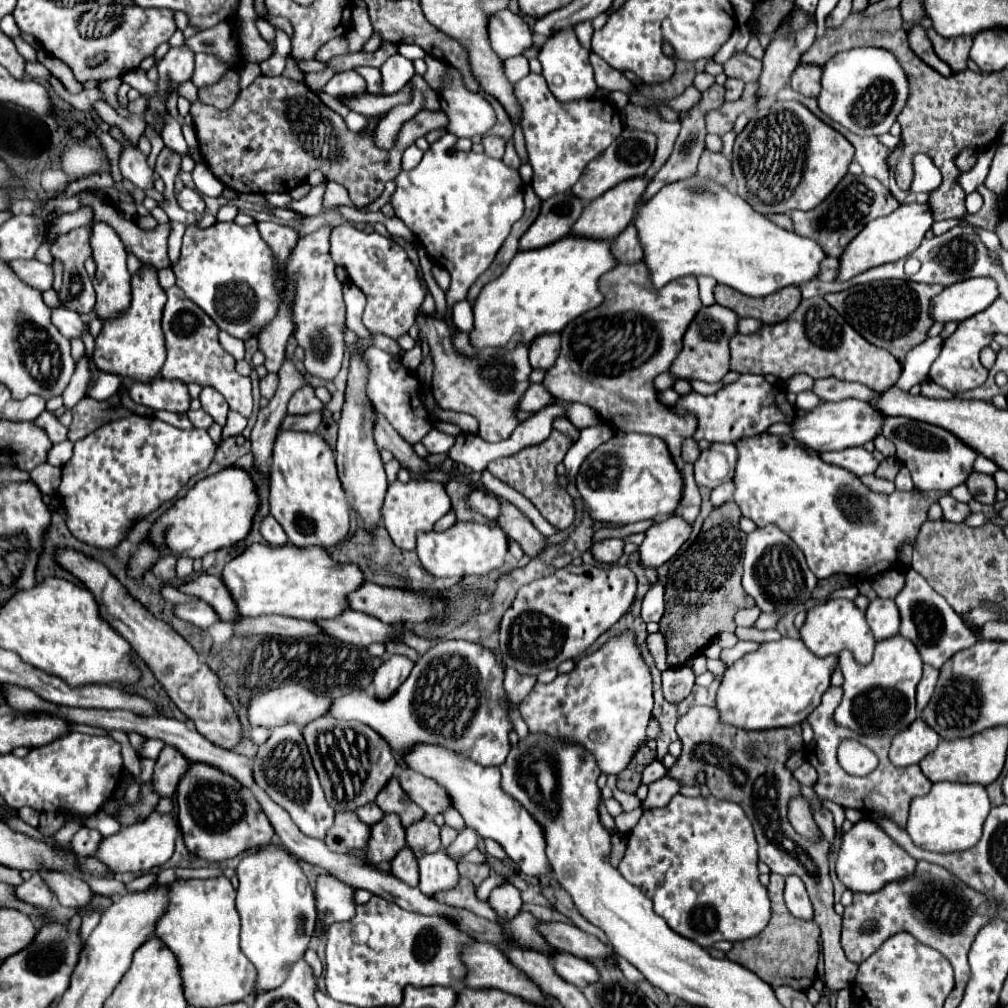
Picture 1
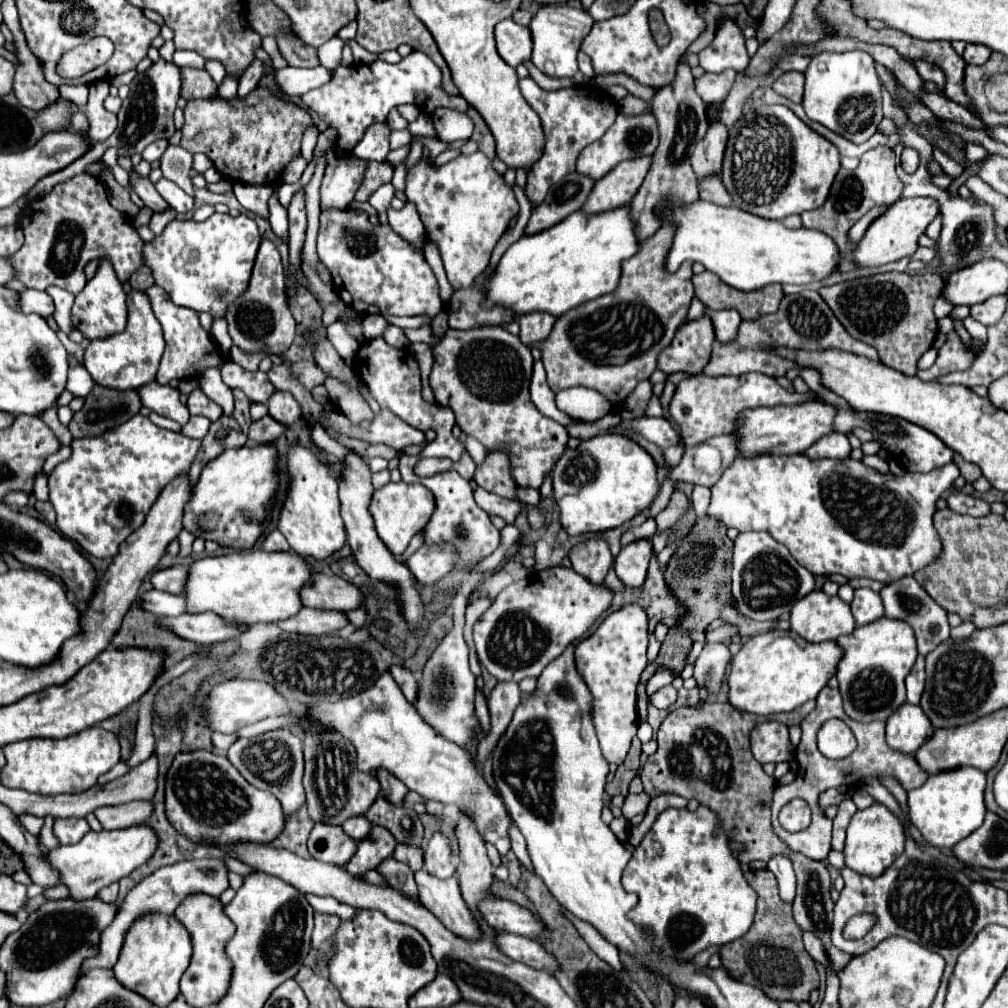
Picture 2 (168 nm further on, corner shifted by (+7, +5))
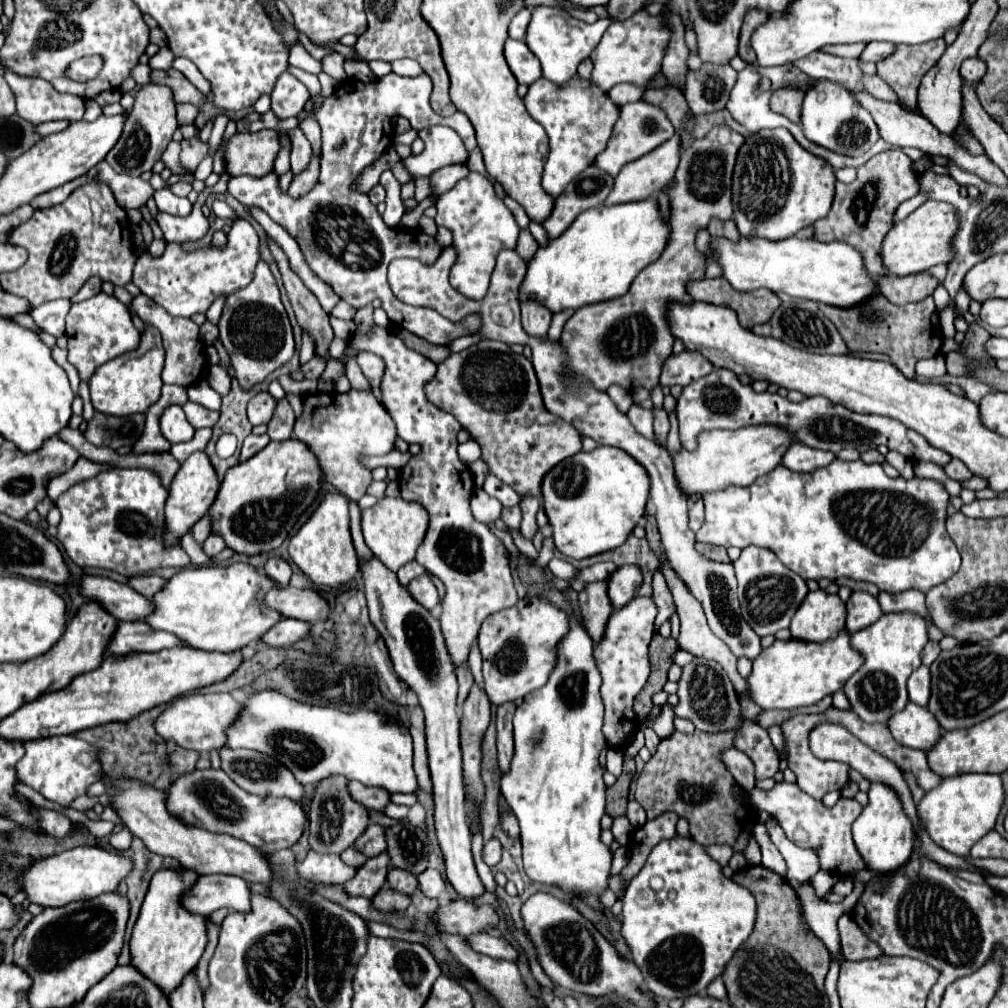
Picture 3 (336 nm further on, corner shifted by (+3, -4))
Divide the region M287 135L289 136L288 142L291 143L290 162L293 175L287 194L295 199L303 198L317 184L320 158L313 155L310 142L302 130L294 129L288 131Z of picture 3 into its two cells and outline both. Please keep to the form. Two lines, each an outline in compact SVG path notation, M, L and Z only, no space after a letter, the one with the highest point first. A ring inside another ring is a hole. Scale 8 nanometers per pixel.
M294 129L287 132L289 143L291 143L291 171L293 177L300 174L301 171L308 168L313 151L308 138L303 134L302 130Z
M312 155L308 168L293 177L287 192L292 198L303 198L304 195L308 195L309 190L316 186L320 171L319 159L319 156Z

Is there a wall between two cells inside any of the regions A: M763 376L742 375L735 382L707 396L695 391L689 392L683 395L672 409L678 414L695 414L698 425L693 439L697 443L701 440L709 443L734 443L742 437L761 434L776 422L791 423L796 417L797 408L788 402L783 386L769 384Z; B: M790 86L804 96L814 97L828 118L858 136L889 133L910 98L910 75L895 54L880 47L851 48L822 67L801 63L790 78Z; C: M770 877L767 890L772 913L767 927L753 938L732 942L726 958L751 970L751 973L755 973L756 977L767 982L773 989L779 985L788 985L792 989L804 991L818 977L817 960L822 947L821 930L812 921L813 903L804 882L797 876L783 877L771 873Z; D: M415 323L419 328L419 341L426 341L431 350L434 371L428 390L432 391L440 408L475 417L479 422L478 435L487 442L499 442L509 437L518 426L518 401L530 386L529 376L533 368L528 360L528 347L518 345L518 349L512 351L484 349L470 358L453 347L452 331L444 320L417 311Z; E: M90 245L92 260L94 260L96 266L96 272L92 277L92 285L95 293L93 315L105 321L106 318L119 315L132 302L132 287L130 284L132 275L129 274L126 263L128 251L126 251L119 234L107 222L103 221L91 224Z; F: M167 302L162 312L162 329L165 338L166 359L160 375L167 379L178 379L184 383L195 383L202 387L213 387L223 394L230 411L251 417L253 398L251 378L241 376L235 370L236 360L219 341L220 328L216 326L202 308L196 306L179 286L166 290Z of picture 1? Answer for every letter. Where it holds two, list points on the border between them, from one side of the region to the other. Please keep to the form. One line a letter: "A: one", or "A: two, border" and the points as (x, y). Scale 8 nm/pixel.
A: one
B: two, border (822, 67), (821, 87), (816, 98)
C: two, border (786, 877), (783, 889), (786, 907), (796, 917), (811, 921)
D: one
E: one
F: one

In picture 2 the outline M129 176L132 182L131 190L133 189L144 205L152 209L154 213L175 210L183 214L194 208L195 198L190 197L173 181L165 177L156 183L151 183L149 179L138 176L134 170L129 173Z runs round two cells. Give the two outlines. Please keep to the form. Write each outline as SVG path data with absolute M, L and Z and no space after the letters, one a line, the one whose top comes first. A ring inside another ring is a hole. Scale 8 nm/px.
M132 170L129 173L132 182L132 188L138 197L144 202L146 207L152 209L154 213L163 213L171 210L170 205L160 196L160 193L154 188L154 184L147 178L141 178Z
M162 177L158 182L153 184L156 191L160 193L160 196L170 205L171 210L183 214L192 211L194 208L195 198L186 194L185 191L180 189L173 181Z

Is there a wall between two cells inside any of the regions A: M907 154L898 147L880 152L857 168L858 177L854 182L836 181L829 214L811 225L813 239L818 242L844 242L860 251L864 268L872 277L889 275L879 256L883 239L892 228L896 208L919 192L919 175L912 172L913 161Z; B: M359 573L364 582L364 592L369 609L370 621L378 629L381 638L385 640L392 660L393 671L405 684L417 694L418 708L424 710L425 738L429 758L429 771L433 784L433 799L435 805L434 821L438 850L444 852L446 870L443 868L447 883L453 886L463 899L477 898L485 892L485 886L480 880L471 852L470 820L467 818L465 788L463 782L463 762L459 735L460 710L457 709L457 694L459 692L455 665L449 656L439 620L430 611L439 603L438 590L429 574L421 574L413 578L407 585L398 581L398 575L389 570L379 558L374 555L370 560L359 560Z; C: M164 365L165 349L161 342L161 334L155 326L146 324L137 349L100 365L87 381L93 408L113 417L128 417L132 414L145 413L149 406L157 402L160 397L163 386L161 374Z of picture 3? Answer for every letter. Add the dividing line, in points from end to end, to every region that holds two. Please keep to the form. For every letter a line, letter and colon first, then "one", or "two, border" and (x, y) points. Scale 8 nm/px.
A: one
B: two, border (407, 585), (408, 593), (429, 611)
C: one

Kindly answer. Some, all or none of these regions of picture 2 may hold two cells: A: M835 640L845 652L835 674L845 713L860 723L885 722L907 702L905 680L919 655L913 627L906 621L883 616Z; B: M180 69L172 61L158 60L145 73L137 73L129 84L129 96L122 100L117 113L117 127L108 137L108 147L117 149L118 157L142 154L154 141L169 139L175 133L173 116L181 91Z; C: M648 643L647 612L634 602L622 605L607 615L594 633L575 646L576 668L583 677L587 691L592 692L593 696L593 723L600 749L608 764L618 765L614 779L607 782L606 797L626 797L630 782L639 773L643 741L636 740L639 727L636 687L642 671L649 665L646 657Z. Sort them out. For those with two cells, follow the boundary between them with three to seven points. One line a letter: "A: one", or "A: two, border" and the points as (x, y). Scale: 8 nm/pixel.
A: one
B: one
C: two, border (636, 740), (629, 745), (619, 766)

